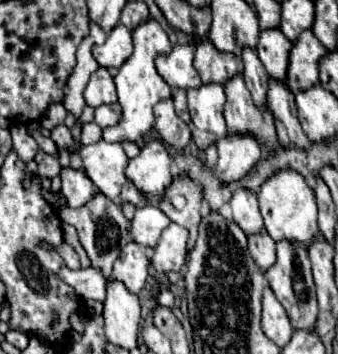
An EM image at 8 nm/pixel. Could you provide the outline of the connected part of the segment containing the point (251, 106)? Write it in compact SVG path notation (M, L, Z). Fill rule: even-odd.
M237 73L225 81L225 121L231 133L253 133L263 147L273 151L277 145L273 113L267 107L257 107L245 89L243 75Z

